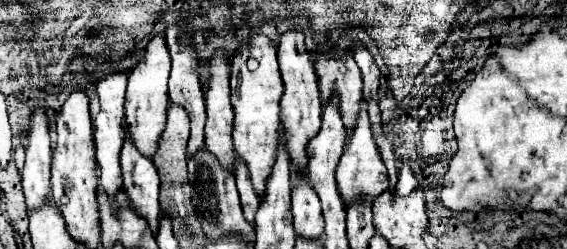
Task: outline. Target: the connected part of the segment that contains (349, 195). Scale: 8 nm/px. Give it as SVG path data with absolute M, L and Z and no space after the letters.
M362 101L356 129L346 139L344 153L342 153L338 169L336 169L336 179L338 179L338 191L344 197L342 199L344 207L350 207L350 203L360 203L362 199L374 201L382 191L388 189L388 173L386 173L386 167L384 167L382 159L380 159L378 147L376 147L376 143L372 139L372 129L370 129L368 113L366 113L366 101Z

